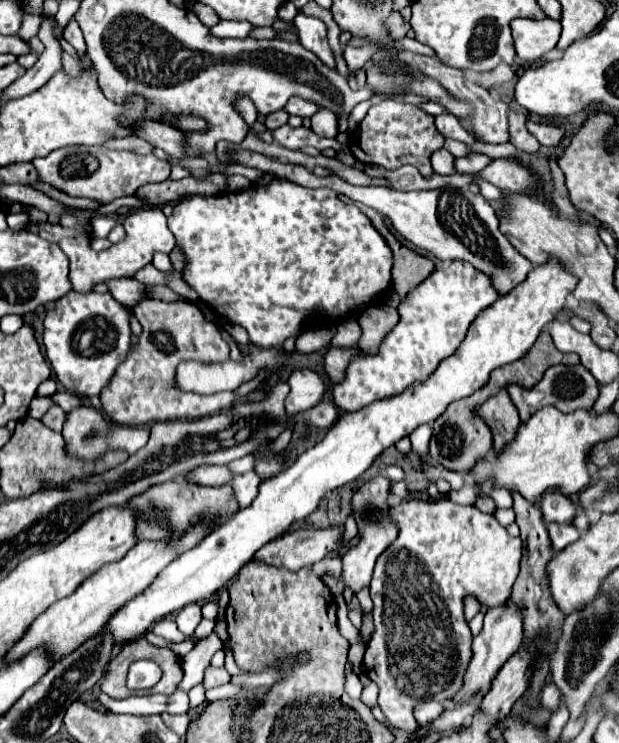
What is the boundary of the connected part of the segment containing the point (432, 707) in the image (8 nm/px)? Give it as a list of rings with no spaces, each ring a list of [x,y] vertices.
[[[420,700],[420,702],[416,704],[416,708],[414,708],[414,716],[416,716],[416,720],[418,720],[420,724],[426,724],[426,722],[434,720],[436,716],[440,716],[442,710],[444,710],[444,706],[438,704],[438,702]]]

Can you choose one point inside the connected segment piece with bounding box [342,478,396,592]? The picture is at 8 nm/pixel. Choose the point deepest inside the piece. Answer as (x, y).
(375, 533)

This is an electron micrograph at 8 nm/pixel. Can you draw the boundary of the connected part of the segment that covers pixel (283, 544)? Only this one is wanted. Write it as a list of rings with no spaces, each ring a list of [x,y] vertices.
[[[300,528],[264,544],[252,560],[266,562],[272,566],[284,566],[296,572],[302,566],[320,562],[328,552],[334,550],[338,540],[340,528]]]

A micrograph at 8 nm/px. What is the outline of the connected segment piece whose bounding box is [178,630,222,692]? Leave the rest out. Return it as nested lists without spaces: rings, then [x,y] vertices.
[[[214,630],[210,636],[198,640],[196,646],[182,658],[184,678],[182,678],[182,682],[180,682],[178,688],[182,688],[182,690],[188,692],[192,686],[196,686],[198,682],[202,682],[202,680],[204,680],[204,670],[210,666],[212,656],[214,656],[220,648],[222,648],[222,640],[220,640],[220,636],[216,634],[216,630]]]

